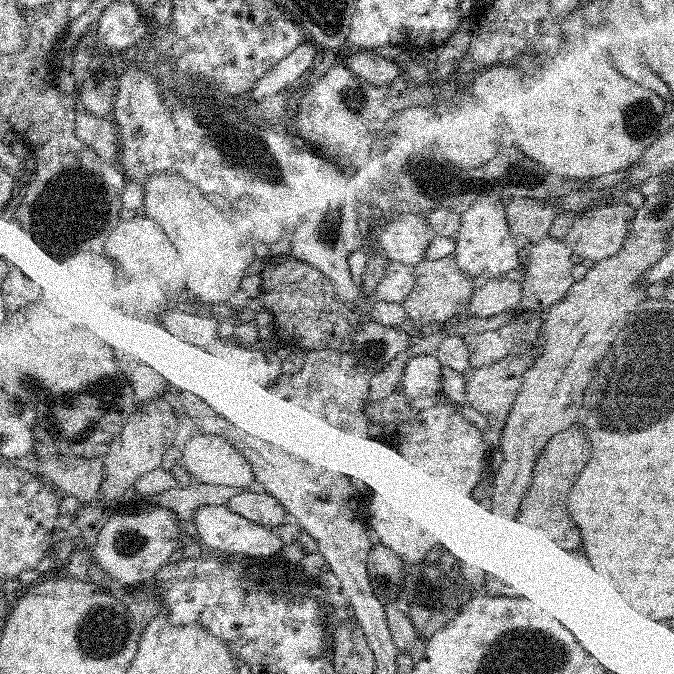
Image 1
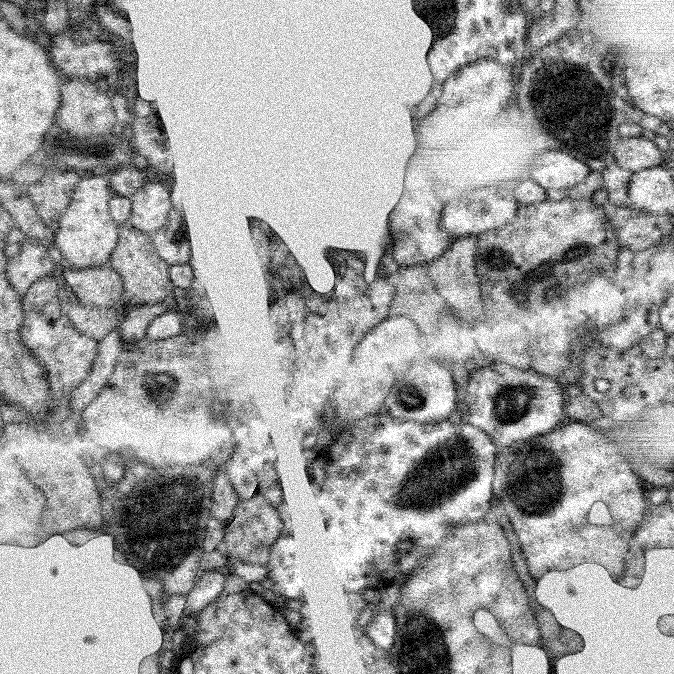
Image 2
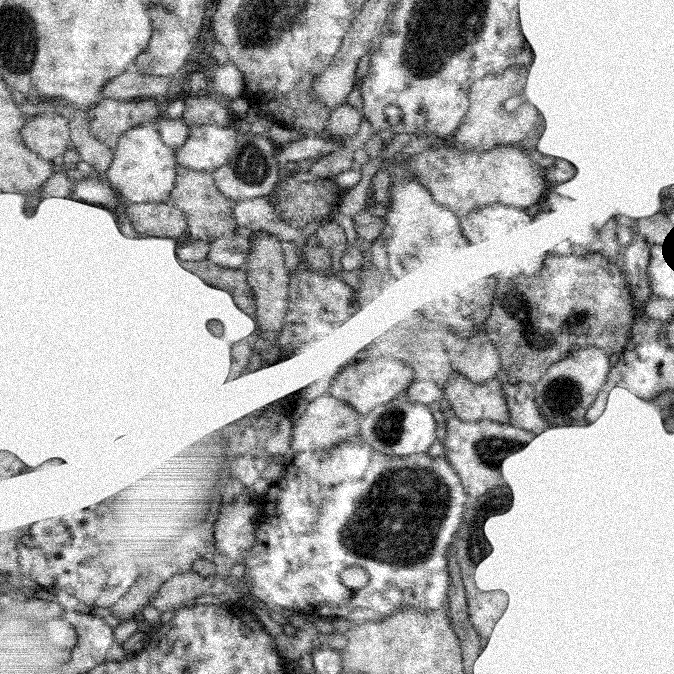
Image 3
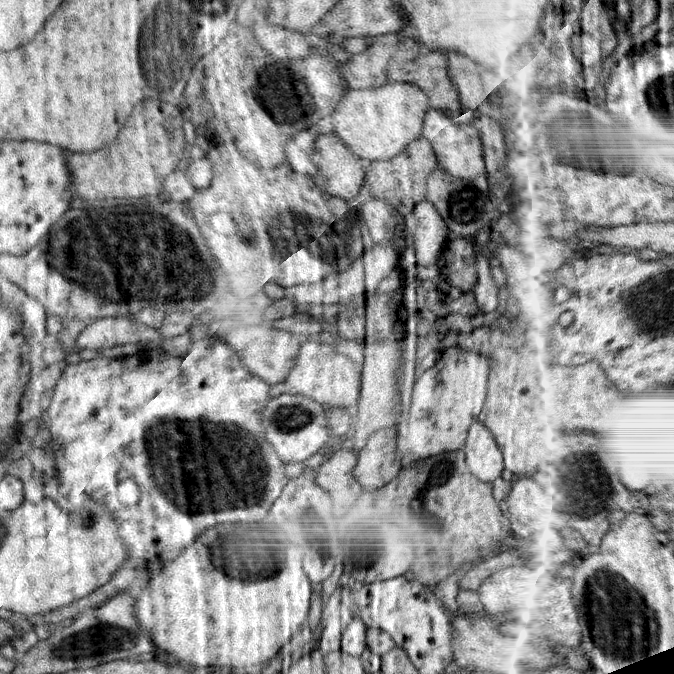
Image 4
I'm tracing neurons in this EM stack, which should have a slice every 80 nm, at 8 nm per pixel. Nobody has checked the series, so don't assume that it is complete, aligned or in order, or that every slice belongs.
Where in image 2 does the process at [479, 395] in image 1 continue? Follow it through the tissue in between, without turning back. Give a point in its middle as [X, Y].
[68, 358]

